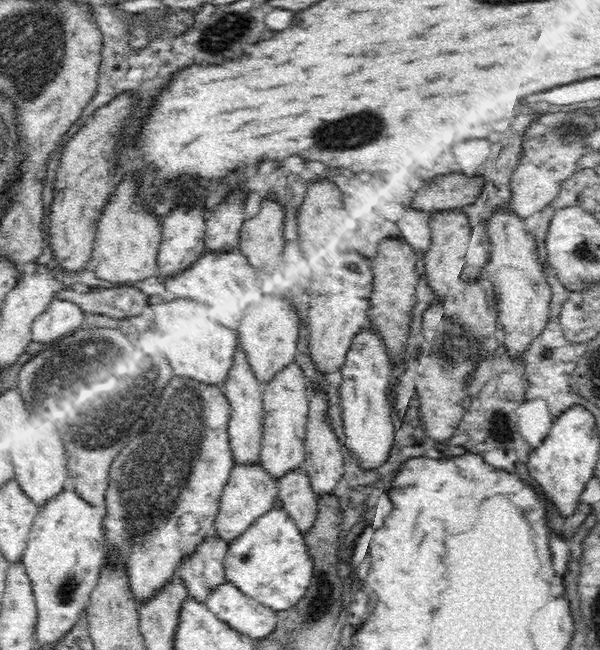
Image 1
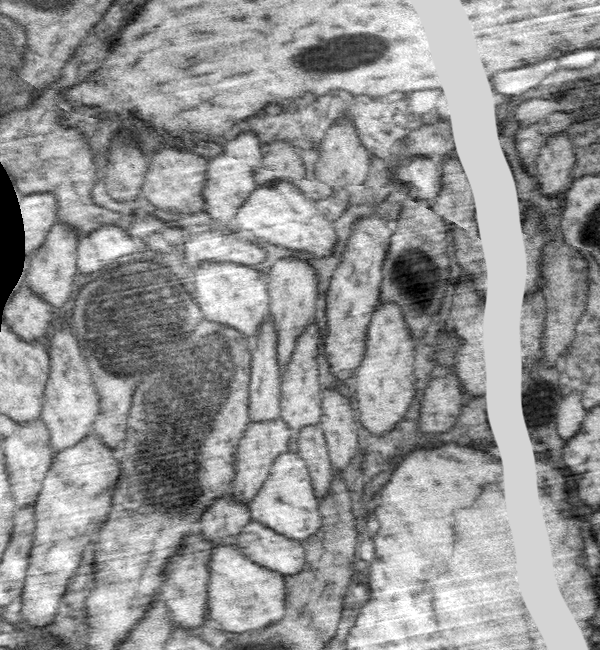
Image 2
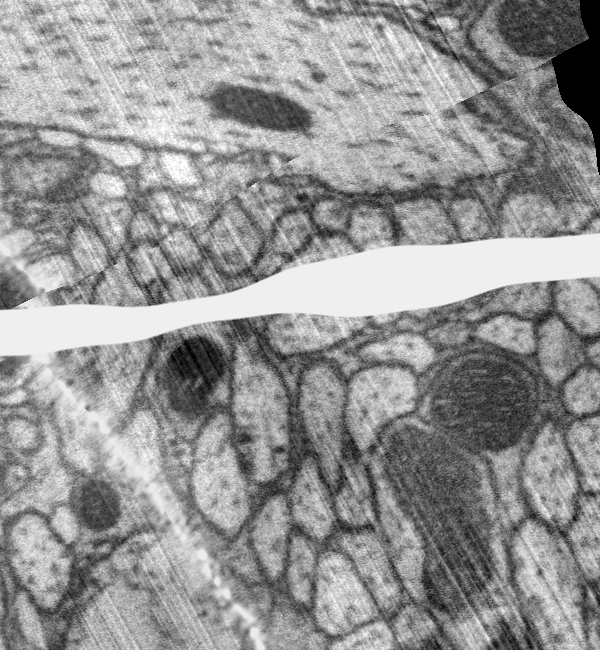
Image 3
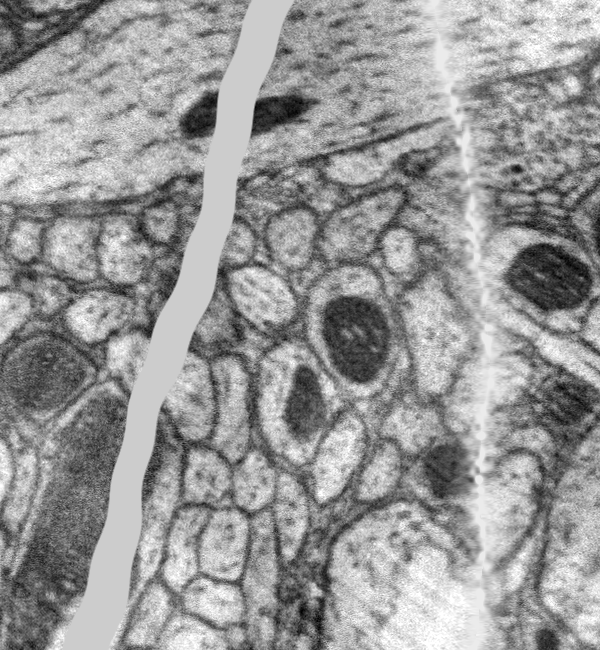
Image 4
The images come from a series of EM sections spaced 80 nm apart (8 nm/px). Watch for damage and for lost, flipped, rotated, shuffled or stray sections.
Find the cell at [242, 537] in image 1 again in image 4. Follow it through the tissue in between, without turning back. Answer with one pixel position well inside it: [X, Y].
[222, 542]

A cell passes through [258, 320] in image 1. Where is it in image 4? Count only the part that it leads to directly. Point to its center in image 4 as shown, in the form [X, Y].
[232, 439]

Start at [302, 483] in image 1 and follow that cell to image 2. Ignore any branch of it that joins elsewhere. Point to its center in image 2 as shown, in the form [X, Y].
[310, 448]

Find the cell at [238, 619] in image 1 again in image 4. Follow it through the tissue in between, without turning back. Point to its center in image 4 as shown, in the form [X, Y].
[220, 604]

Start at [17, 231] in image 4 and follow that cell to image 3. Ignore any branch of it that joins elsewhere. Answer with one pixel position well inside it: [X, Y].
[470, 215]

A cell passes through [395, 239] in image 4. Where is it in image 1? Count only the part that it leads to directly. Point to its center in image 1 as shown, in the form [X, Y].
[413, 227]

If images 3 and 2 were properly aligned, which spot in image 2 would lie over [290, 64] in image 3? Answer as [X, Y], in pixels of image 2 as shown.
[286, 5]

